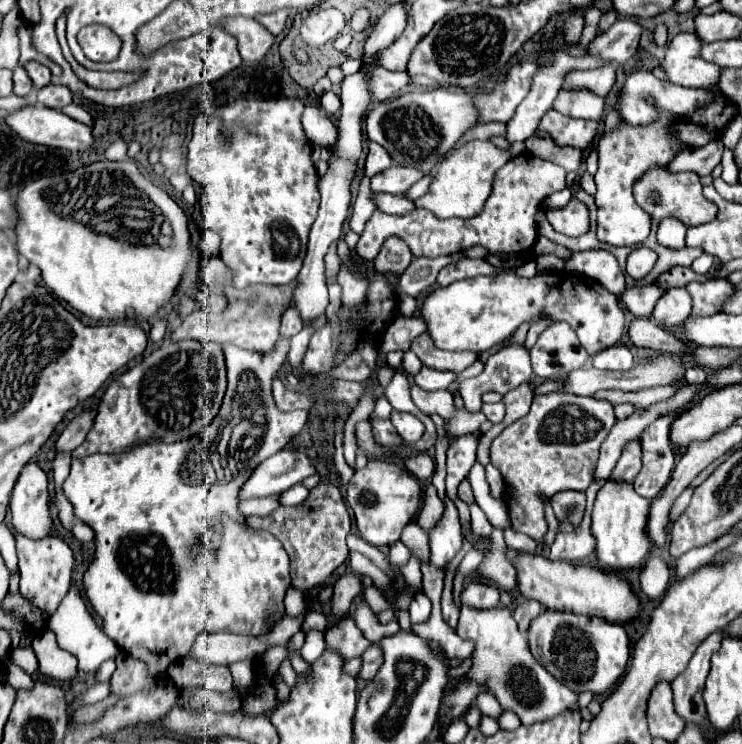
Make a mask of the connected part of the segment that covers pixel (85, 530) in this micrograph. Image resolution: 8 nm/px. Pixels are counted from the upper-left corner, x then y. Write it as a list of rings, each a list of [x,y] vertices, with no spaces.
[[[77,522],[75,524],[75,528],[73,528],[73,536],[79,540],[79,542],[91,542],[93,538],[95,538],[95,532],[93,532],[93,528],[89,526],[89,524],[85,524],[85,522]]]

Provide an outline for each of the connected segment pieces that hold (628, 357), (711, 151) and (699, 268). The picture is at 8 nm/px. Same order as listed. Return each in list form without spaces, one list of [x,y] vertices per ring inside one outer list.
[[[613,346],[593,356],[593,366],[611,372],[629,372],[633,368],[633,354],[625,346]]]
[[[711,140],[701,148],[685,148],[683,152],[679,152],[669,162],[669,170],[671,172],[691,170],[691,172],[697,172],[699,176],[707,176],[713,172],[717,164],[721,164],[721,154],[723,154],[723,142]]]
[[[709,254],[699,256],[699,258],[691,264],[691,268],[693,268],[697,274],[705,274],[705,272],[709,272],[711,266],[713,266],[713,256],[709,256]]]

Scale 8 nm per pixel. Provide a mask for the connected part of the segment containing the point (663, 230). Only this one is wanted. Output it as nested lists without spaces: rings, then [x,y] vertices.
[[[675,218],[661,220],[659,222],[659,230],[657,230],[657,242],[661,246],[679,250],[679,248],[685,246],[685,230],[687,230],[687,226],[677,222]]]

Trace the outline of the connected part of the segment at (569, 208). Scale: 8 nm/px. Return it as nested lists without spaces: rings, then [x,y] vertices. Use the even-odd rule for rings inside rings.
[[[571,198],[563,208],[547,210],[547,220],[565,236],[581,236],[589,230],[589,208],[577,198]]]

